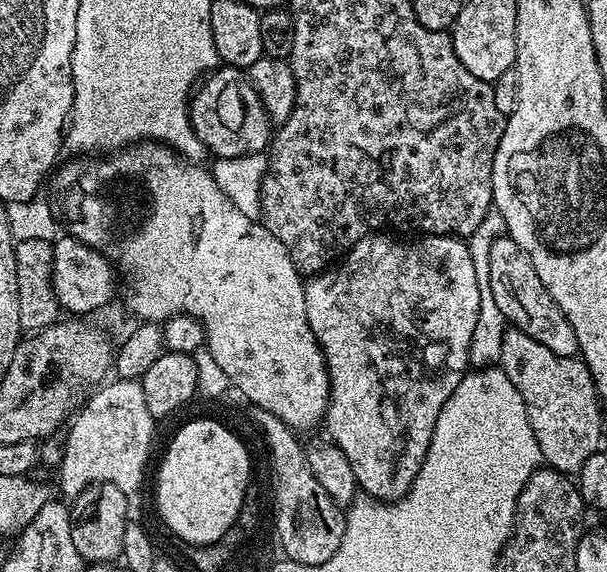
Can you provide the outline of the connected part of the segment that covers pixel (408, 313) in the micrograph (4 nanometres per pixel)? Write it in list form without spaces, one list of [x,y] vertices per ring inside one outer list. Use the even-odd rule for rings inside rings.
[[[389,233],[365,236],[360,239],[351,250],[346,252],[344,260],[317,275],[306,278],[304,285],[307,325],[311,325],[311,333],[315,333],[315,341],[319,341],[319,345],[323,349],[323,357],[329,374],[329,404],[323,420],[323,428],[325,427],[326,433],[329,434],[326,436],[344,453],[347,461],[351,461],[351,469],[357,474],[357,486],[364,494],[370,495],[372,499],[396,501],[402,499],[411,489],[411,485],[427,457],[427,449],[431,445],[431,437],[435,433],[439,413],[443,413],[443,405],[447,405],[447,397],[451,397],[451,393],[455,393],[455,389],[460,385],[463,376],[470,370],[468,350],[471,346],[471,333],[474,332],[475,323],[479,316],[480,295],[478,278],[475,277],[474,262],[471,261],[471,253],[469,252],[469,244],[464,238],[455,235],[423,235],[414,238],[414,243],[400,243],[399,240],[392,239],[387,234]],[[383,347],[395,349],[397,353],[401,353],[401,359],[405,355],[405,361],[409,361],[409,373],[413,377],[411,379],[413,383],[409,383],[409,393],[389,393],[389,407],[373,407],[373,413],[359,413],[357,407],[365,407],[365,403],[359,403],[359,385],[355,381],[353,389],[347,389],[349,385],[345,383],[345,391],[343,391],[343,373],[347,375],[351,371],[353,361],[361,361],[361,357],[365,359],[371,353],[381,351]]]

